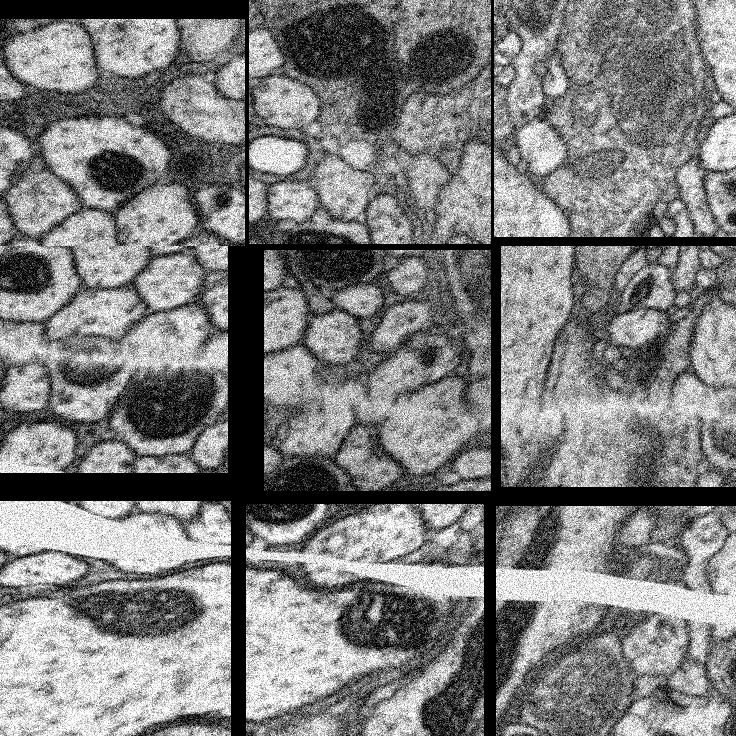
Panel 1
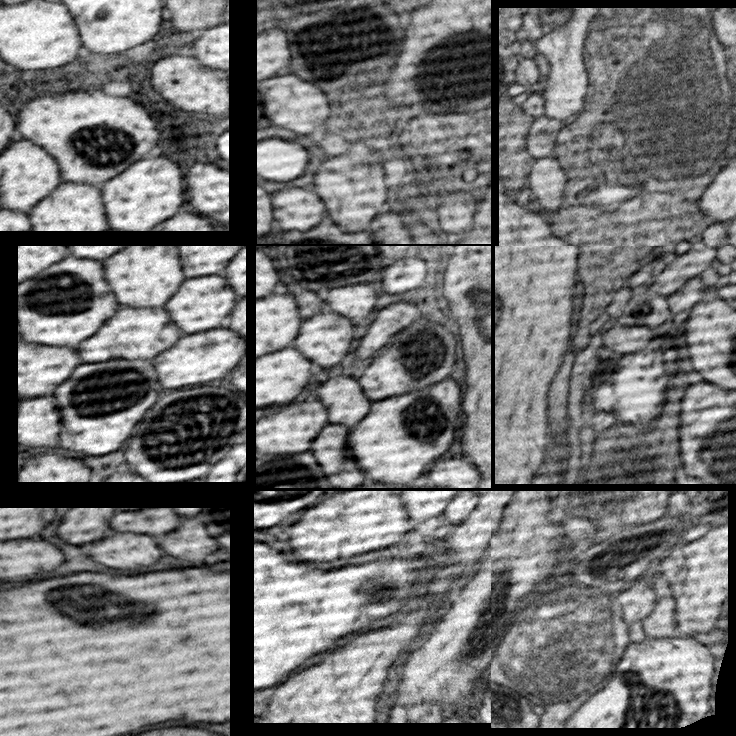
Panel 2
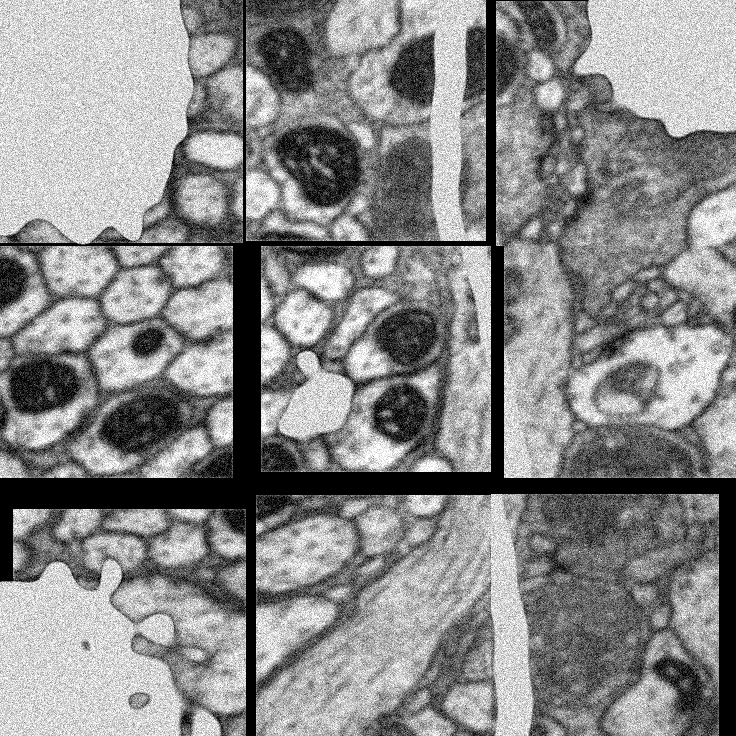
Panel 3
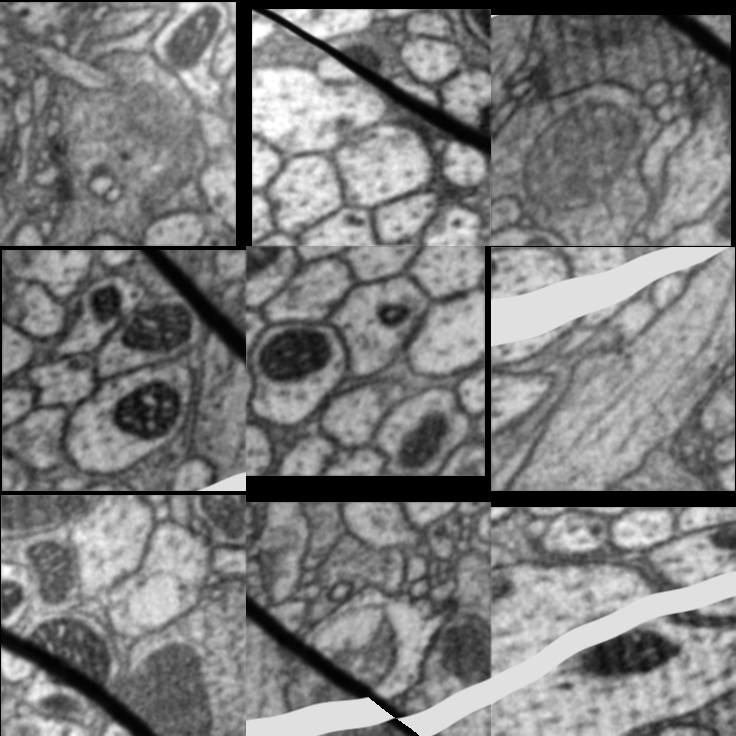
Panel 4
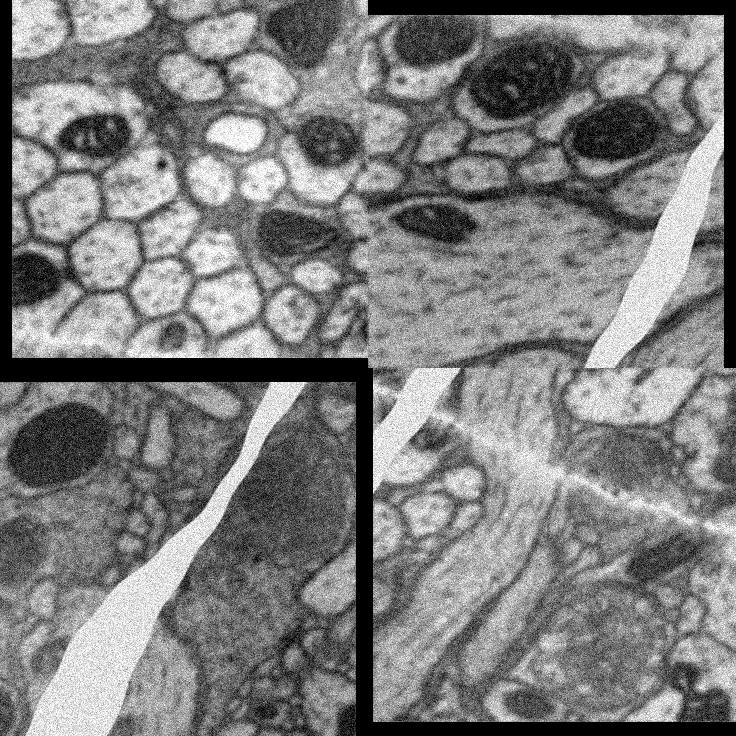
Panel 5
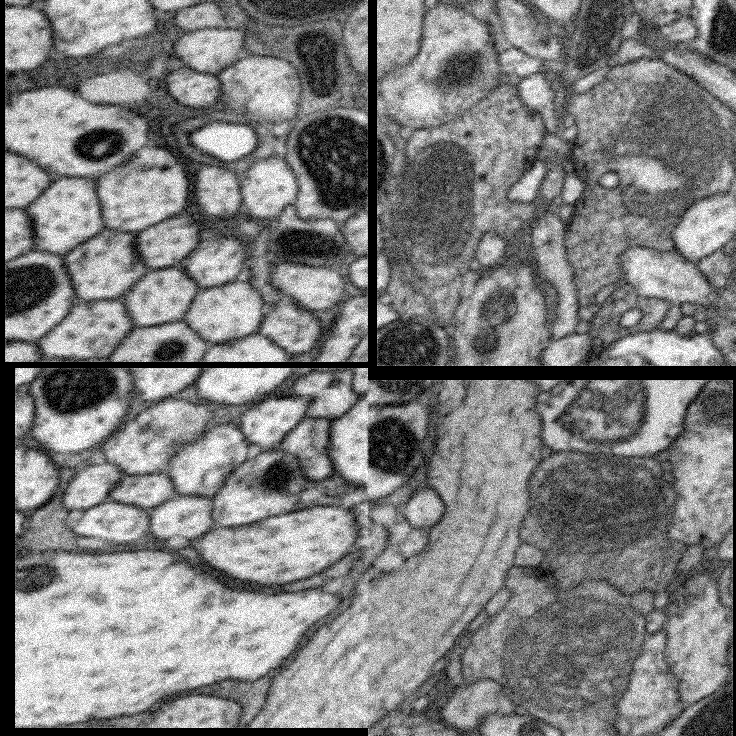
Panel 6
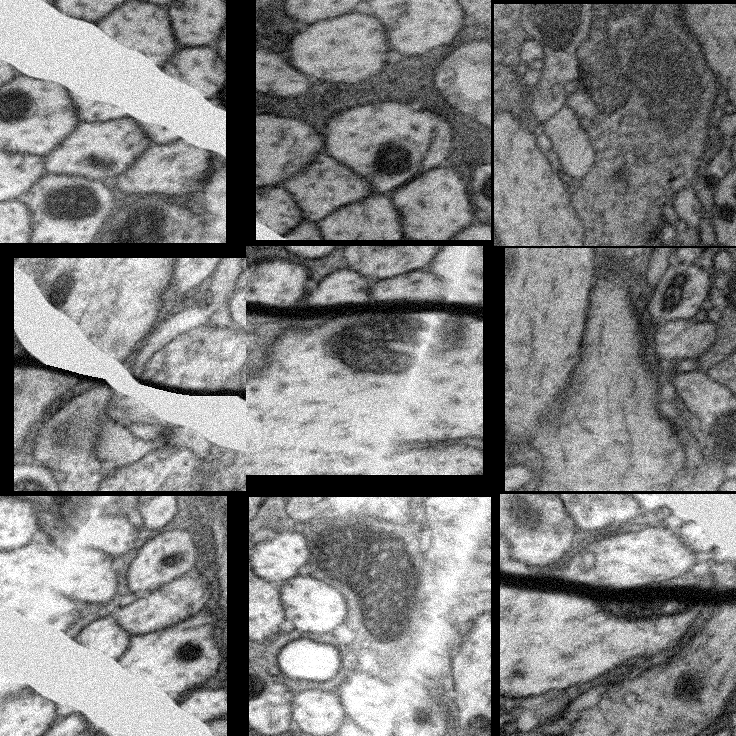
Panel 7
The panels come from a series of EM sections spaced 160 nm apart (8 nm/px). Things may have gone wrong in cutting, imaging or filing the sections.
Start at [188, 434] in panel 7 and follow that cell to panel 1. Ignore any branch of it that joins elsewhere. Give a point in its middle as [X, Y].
[691, 678]

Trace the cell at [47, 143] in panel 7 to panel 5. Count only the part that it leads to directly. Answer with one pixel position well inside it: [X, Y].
[21, 276]

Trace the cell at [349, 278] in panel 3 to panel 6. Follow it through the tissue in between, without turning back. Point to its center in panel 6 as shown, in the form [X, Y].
[318, 288]

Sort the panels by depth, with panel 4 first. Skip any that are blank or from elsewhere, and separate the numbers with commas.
4, 6, 3, 5, 2, 1, 7

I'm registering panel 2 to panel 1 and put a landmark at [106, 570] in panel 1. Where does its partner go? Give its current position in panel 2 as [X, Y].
[97, 563]

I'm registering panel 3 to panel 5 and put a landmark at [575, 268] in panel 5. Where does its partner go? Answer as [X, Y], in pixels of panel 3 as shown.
[224, 650]

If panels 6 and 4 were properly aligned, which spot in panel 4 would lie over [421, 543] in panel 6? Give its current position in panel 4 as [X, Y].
[685, 282]

